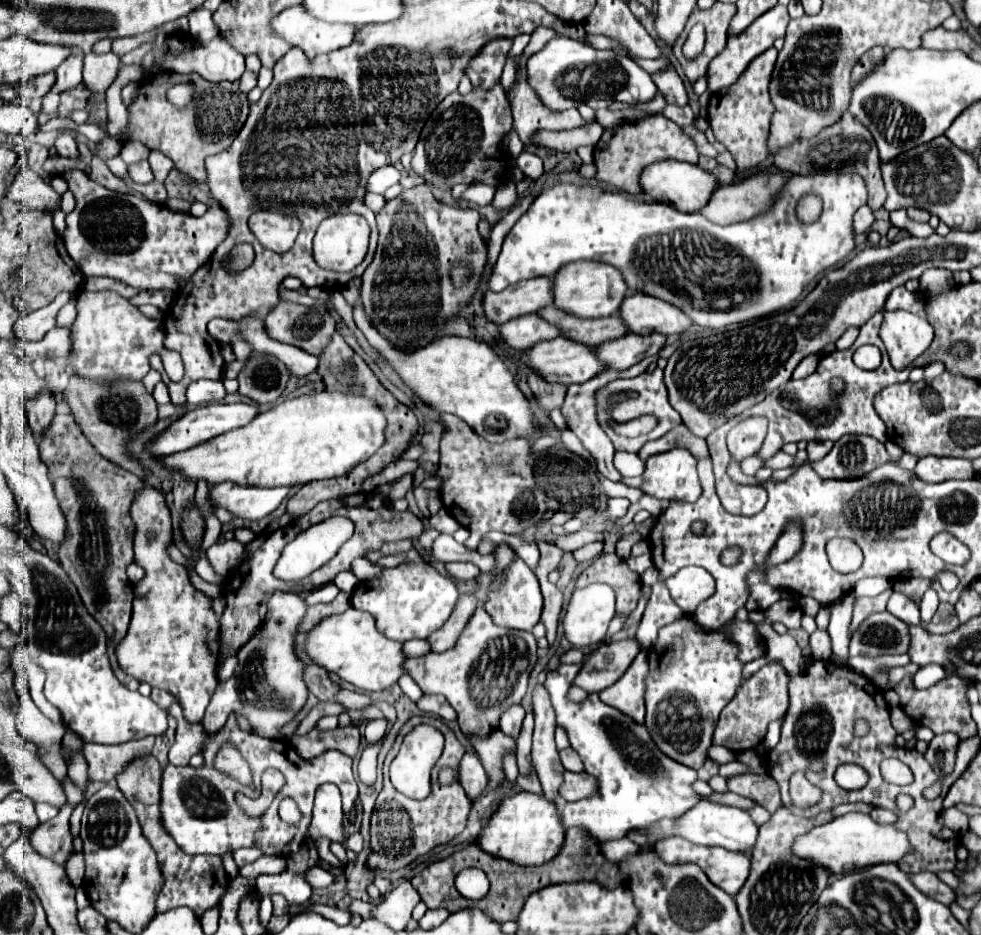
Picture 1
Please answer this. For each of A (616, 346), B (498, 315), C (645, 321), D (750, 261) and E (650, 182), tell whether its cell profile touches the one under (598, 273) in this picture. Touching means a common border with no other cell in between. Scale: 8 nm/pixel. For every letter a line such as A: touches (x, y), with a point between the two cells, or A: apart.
A: apart
B: touches (551, 290)
C: touches (621, 303)
D: touches (597, 261)
E: apart

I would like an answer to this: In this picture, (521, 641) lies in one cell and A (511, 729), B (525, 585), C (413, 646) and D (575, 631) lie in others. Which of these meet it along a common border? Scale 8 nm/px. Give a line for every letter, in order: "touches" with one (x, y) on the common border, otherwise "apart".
A: touches (504, 711)
B: touches (500, 625)
C: touches (418, 655)
D: apart

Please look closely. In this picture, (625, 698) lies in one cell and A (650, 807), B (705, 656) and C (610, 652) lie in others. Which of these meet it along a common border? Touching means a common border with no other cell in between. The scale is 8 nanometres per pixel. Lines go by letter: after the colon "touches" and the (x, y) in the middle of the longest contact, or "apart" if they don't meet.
A: touches (619, 711)
B: touches (644, 687)
C: touches (621, 676)

